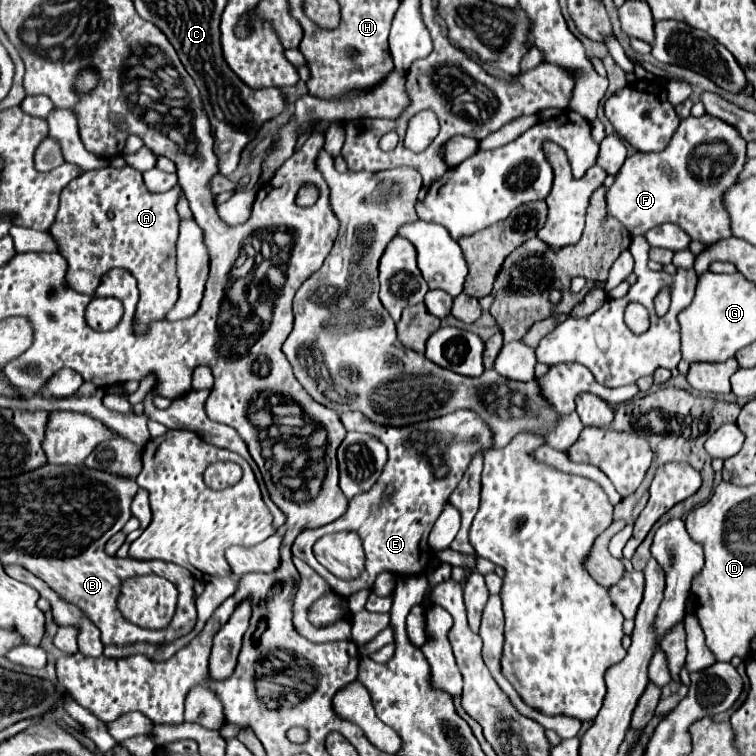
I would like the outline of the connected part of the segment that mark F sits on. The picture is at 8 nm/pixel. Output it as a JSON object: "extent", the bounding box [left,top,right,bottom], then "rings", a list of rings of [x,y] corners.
{"extent":[608,117,746,243],"rings":[[[688,117],[682,119],[680,127],[676,129],[670,145],[660,153],[634,153],[626,159],[614,185],[608,189],[608,213],[614,215],[632,235],[646,235],[652,227],[662,223],[676,223],[680,225],[694,241],[702,243],[716,243],[720,239],[732,237],[730,229],[730,215],[722,203],[724,191],[736,183],[738,173],[744,169],[746,163],[746,141],[740,133],[730,127],[728,123],[716,117]]]}

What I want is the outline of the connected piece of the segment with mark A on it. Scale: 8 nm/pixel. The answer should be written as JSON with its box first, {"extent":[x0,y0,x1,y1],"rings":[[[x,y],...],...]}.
{"extent":[52,167,180,335],"rings":[[[104,167],[100,171],[86,171],[78,179],[70,181],[60,195],[60,209],[52,225],[52,235],[60,243],[60,253],[68,261],[66,281],[74,291],[92,295],[100,285],[104,273],[114,267],[130,271],[138,279],[140,301],[134,315],[134,333],[142,335],[148,331],[150,323],[166,319],[166,313],[174,307],[178,299],[178,277],[176,277],[176,239],[178,239],[178,203],[180,187],[166,193],[150,193],[142,181],[142,173],[132,167]]]}

